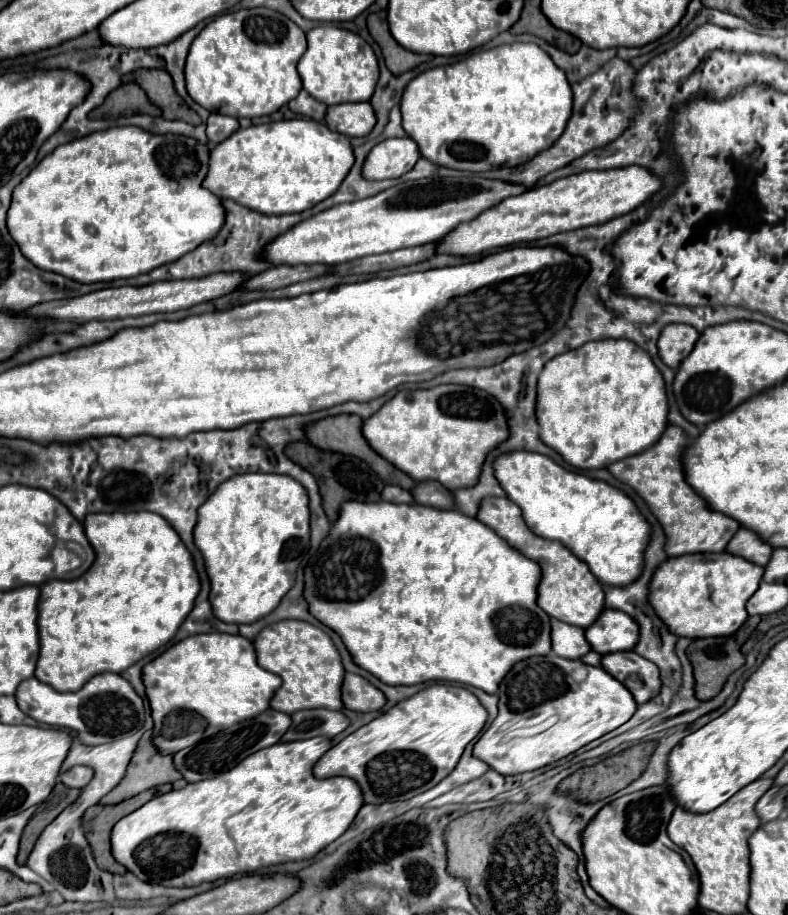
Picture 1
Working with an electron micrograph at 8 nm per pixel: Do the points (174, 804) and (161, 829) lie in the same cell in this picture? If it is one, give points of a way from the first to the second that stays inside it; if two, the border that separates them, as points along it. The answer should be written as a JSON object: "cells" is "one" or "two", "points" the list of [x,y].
{"cells":"one","points":[[161,812]]}

